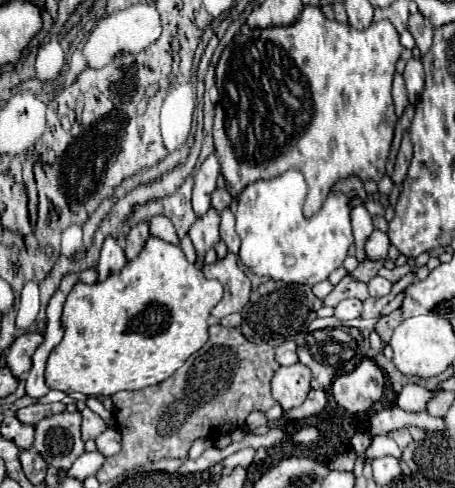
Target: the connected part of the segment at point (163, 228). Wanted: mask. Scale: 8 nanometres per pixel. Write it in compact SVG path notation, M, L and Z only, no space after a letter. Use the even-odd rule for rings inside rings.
M156 216L150 220L150 234L152 236L158 236L170 244L178 244L178 236L176 236L176 230L172 226L172 222L164 216Z

